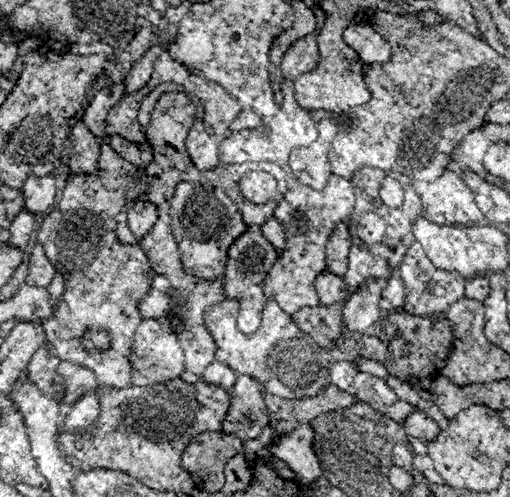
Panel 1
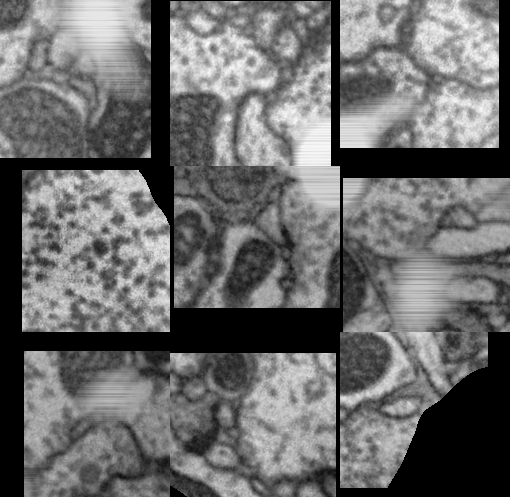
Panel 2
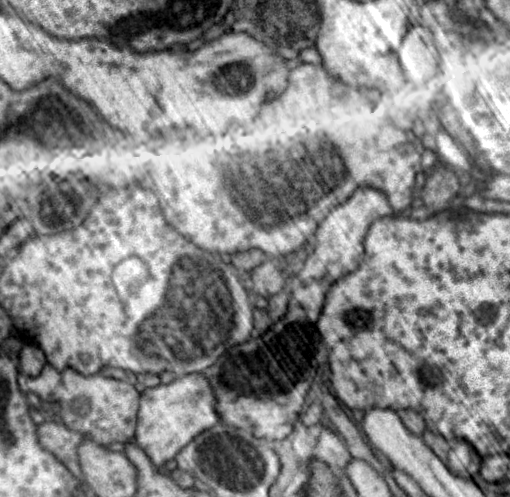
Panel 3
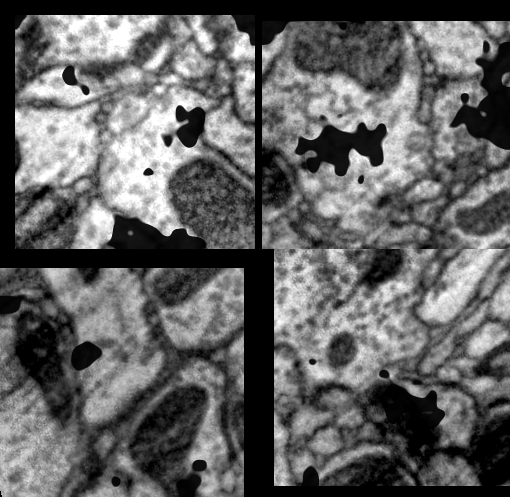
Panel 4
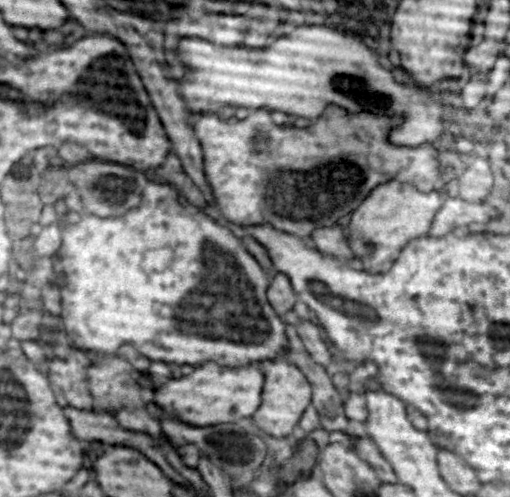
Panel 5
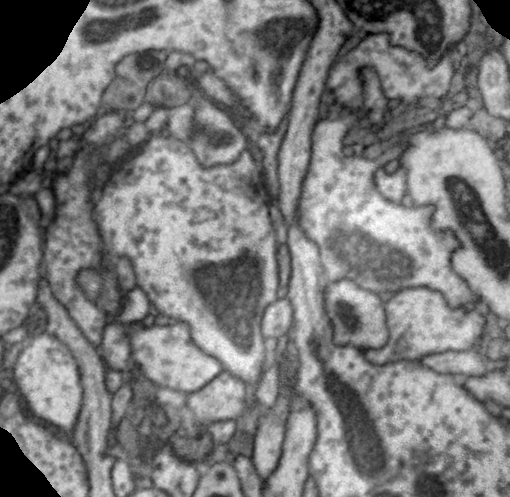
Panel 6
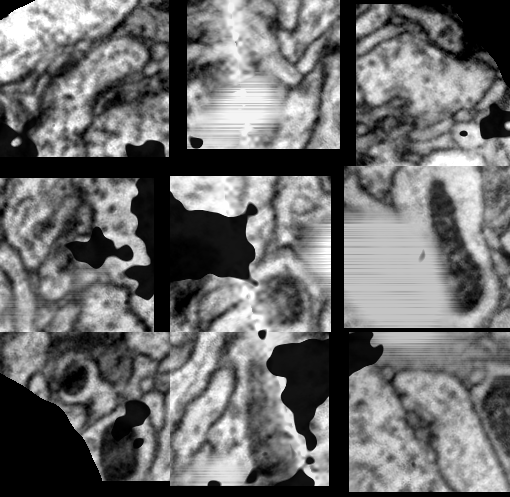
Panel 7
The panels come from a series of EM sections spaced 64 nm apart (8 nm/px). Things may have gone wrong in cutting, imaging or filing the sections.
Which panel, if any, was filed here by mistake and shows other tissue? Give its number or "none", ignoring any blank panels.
1

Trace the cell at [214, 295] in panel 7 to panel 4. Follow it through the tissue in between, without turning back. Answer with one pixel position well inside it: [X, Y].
[328, 440]

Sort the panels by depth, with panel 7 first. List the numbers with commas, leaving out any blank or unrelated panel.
7, 6, 5, 4, 3, 2

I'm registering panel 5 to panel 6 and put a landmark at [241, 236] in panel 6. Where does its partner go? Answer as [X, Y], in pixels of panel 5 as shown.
[200, 255]

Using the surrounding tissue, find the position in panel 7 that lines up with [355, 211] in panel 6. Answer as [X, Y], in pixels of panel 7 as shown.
[321, 200]

